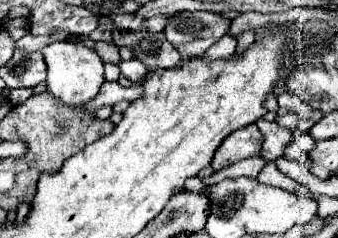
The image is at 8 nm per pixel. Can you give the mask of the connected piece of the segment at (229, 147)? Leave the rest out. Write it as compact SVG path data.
M247 125L247 129L239 129L223 141L223 145L215 153L215 161L211 161L213 171L219 171L223 167L229 167L235 161L241 161L245 157L255 157L261 153L263 135L257 129L257 125Z

